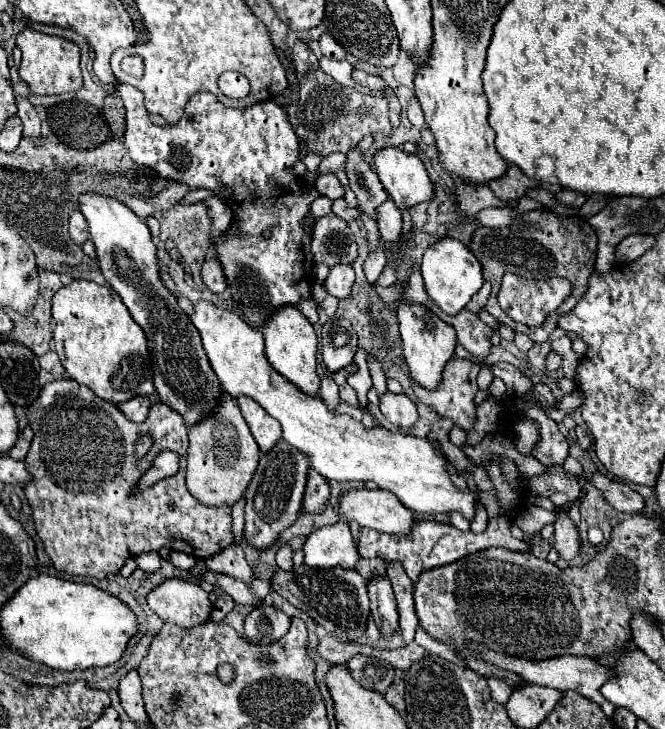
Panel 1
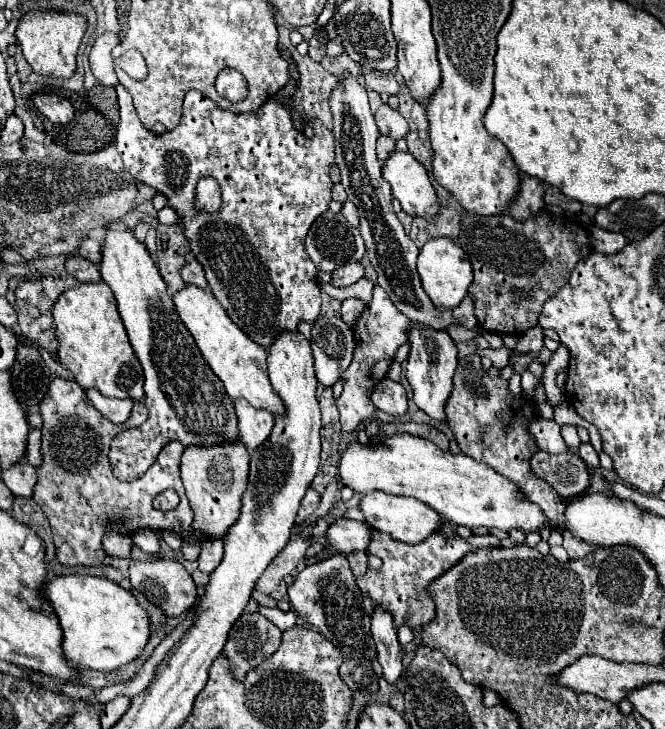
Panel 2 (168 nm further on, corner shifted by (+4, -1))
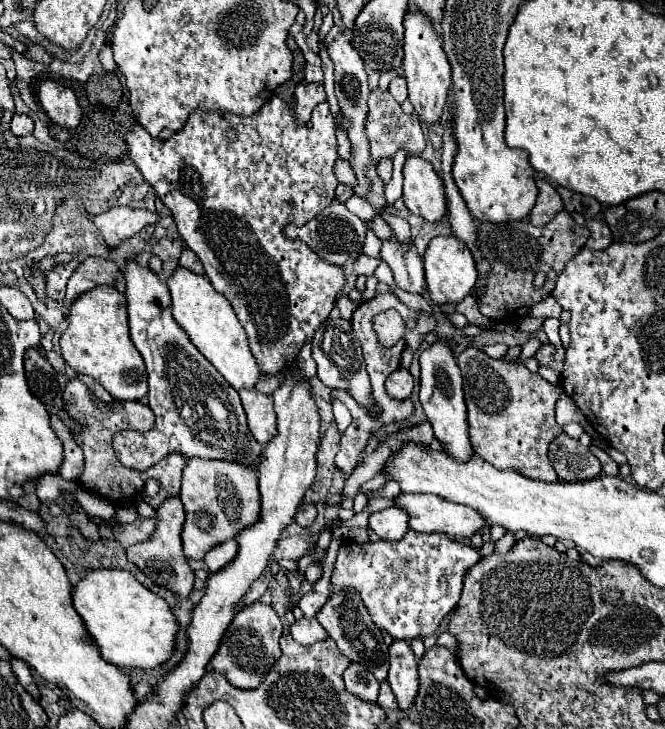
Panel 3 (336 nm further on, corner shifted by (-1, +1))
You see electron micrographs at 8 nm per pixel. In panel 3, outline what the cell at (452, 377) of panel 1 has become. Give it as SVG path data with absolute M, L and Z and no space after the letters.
M468 346L456 358L456 362L464 376L470 440L474 452L496 468L516 470L532 480L556 482L556 472L546 452L548 442L564 432L554 418L554 404L560 388L550 386L538 372L530 372L524 364L494 360L476 346Z

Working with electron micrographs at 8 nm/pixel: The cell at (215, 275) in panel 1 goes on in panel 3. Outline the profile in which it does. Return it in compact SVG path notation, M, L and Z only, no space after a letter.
M184 248L182 254L180 254L180 266L192 270L192 272L198 272L198 274L204 274L204 266L200 262L200 258L190 250L190 248Z

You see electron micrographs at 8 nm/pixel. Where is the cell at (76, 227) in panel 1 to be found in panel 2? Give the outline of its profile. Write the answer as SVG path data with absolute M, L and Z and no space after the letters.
M85 236L79 242L79 254L91 262L101 262L101 244L97 240L91 240L89 236Z

